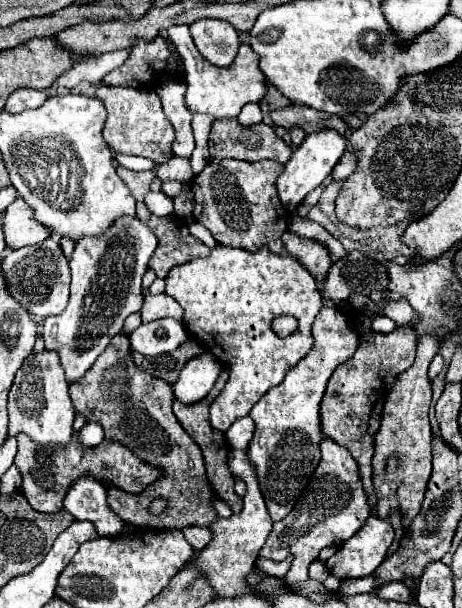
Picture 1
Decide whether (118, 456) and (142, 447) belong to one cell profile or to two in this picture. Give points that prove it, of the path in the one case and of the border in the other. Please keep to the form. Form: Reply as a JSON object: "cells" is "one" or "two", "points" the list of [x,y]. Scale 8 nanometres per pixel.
{"cells":"two","points":[[105,439],[119,442],[122,446],[129,448],[140,460],[160,469]]}

